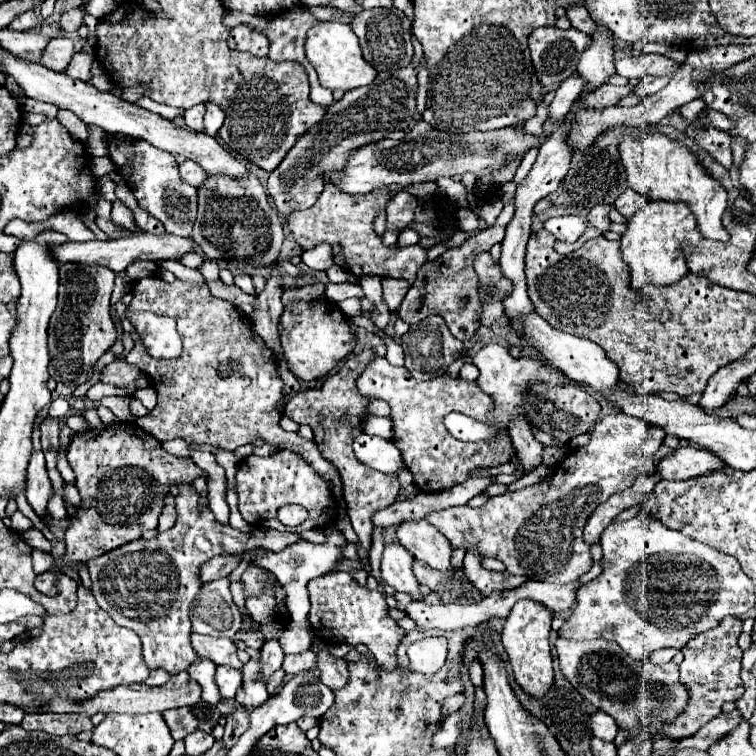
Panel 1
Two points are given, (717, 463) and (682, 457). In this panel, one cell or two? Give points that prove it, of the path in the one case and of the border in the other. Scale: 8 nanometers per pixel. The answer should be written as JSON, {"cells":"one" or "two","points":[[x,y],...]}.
{"cells":"one","points":[[700,458]]}

